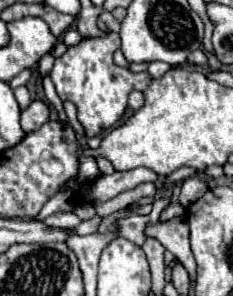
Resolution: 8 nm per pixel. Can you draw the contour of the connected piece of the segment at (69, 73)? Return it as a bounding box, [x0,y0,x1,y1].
[51,33,151,137]

